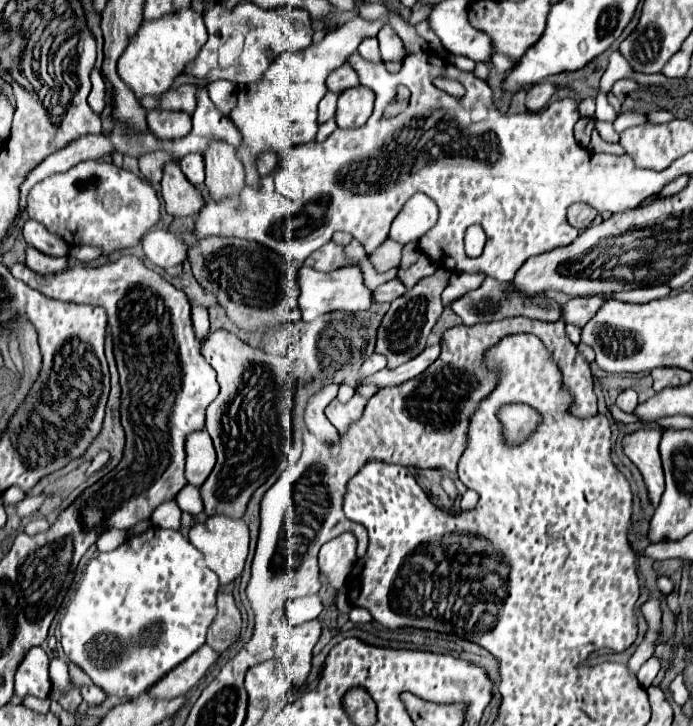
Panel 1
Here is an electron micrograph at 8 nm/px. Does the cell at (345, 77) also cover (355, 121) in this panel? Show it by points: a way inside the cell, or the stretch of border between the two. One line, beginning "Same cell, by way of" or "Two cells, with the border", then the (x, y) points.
Two cells, with the border (338, 95), (341, 95), (345, 90), (350, 90), (351, 88), (356, 88), (360, 85)

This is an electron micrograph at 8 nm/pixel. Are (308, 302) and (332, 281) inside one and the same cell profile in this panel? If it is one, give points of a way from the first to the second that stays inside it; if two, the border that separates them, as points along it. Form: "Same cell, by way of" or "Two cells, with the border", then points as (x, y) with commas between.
Same cell, by way of (320, 292)

